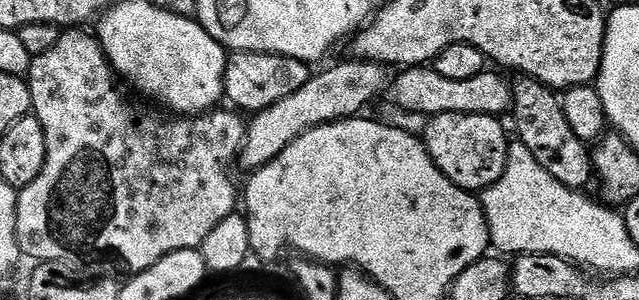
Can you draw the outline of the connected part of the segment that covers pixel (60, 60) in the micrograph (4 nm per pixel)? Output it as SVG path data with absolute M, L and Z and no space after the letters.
M65 30L61 37L54 42L50 48L45 48L40 53L39 51L34 55L31 66L29 67L29 74L27 77L27 83L31 90L31 102L33 103L31 112L36 116L37 121L43 126L43 134L45 135L45 141L47 142L47 154L45 155L45 161L43 162L43 170L39 170L39 174L33 179L25 188L20 189L17 198L17 241L21 247L22 257L33 259L33 262L66 262L65 260L114 260L121 268L126 268L126 273L136 274L147 270L151 266L155 266L155 262L159 262L167 254L172 252L178 252L179 250L191 250L192 248L200 249L202 242L207 238L207 234L211 234L211 230L215 230L215 226L219 226L219 222L223 222L223 218L234 215L239 208L239 184L233 181L233 164L238 163L241 148L245 144L245 130L247 127L246 121L236 111L228 110L229 112L221 112L222 110L210 110L203 112L199 116L182 116L178 115L176 118L169 118L173 120L164 120L161 116L152 116L149 112L140 112L123 93L117 89L118 81L115 79L115 73L112 68L109 67L109 59L105 57L105 51L101 45L100 40L96 35L85 33L85 30Z

